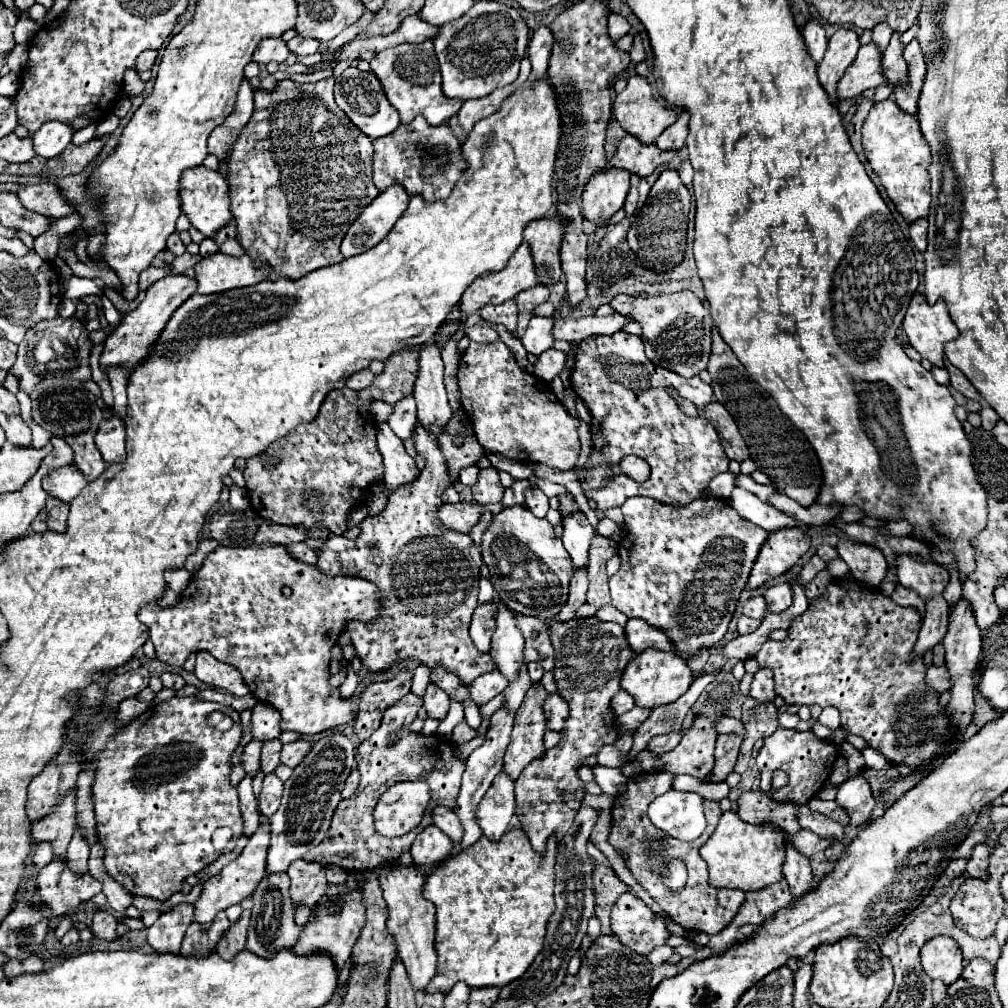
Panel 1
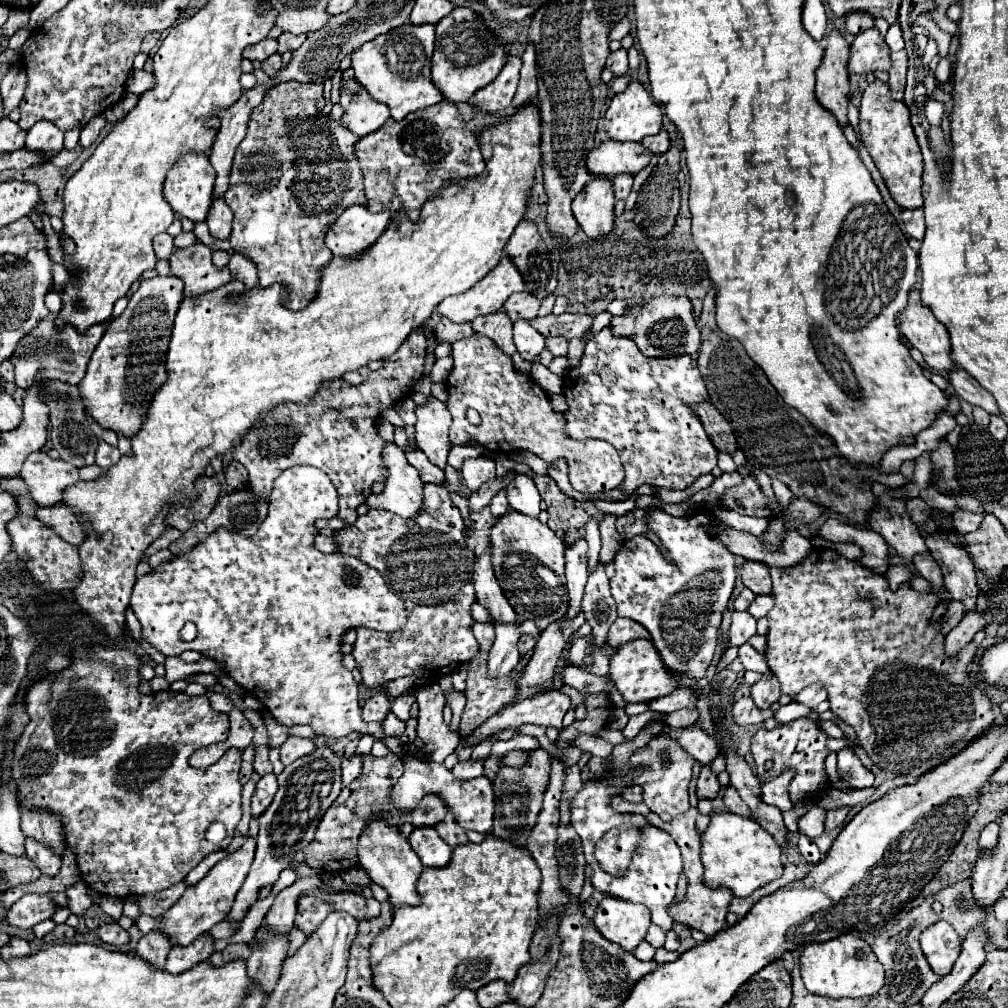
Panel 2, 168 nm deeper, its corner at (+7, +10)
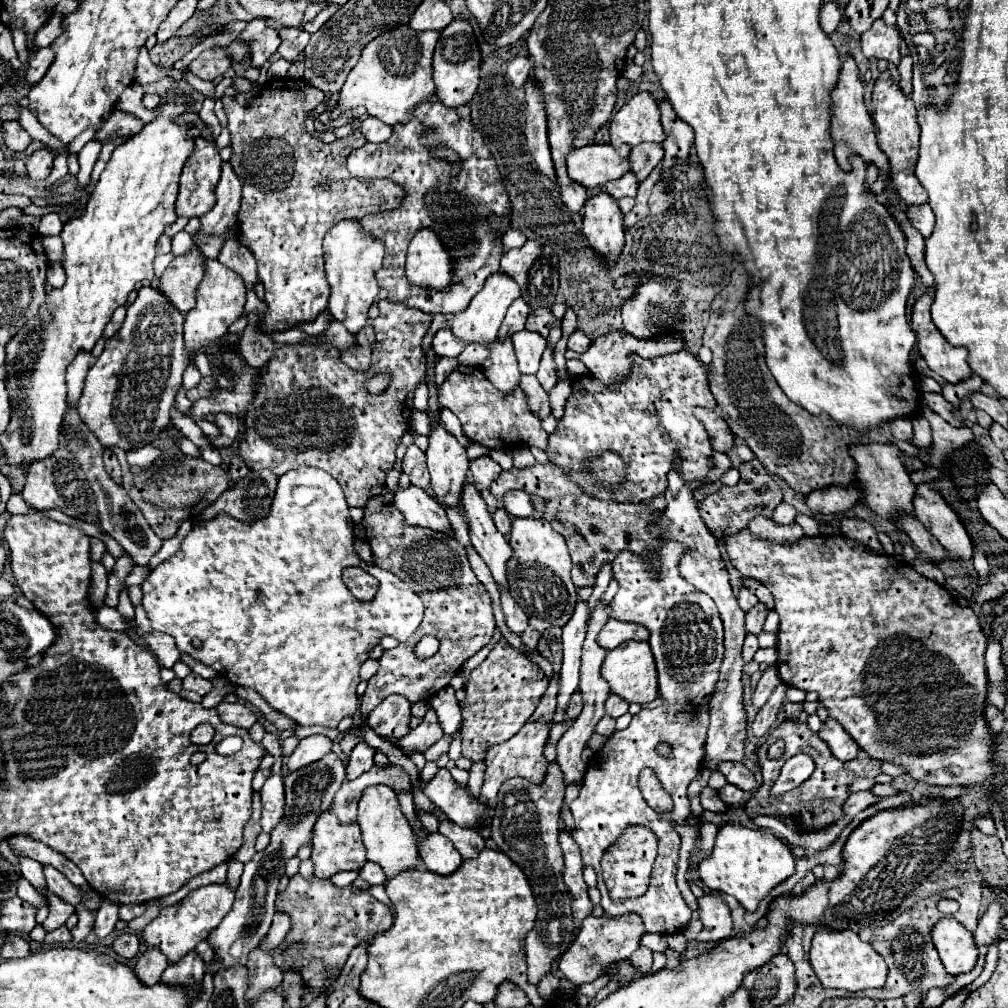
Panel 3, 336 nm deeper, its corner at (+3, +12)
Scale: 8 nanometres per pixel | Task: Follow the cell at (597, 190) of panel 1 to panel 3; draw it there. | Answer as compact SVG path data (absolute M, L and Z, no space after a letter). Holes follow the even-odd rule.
M600 192L586 202L582 232L590 248L594 248L606 264L616 262L616 256L620 256L624 248L624 224L622 212L612 196Z

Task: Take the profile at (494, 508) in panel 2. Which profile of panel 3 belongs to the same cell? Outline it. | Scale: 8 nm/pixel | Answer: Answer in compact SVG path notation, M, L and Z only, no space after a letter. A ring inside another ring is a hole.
M498 508L498 510L494 512L494 524L496 524L496 528L498 528L504 536L508 536L508 532L510 532L510 524L512 524L512 518L508 516L508 512L506 512L504 508Z

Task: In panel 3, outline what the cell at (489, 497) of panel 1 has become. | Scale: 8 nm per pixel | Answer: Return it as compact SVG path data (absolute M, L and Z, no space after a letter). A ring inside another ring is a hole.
M482 456L470 462L470 472L478 488L488 488L500 476L502 468L490 456Z

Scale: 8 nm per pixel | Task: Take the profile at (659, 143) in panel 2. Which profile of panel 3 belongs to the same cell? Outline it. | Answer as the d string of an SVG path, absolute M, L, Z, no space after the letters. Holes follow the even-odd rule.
M638 144L630 150L630 162L632 162L632 172L636 174L636 180L642 182L654 166L662 160L664 150L660 144Z

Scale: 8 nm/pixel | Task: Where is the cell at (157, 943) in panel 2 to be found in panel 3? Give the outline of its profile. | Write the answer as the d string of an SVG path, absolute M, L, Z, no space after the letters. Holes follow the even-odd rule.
M150 948L142 954L142 958L134 966L134 970L136 970L136 976L142 984L152 986L152 984L160 982L160 976L166 966L168 966L168 960L164 960L164 954L156 948Z

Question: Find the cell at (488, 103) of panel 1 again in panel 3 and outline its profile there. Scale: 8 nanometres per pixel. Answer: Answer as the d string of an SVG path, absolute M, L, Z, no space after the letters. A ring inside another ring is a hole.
M514 58L512 62L510 62L510 66L508 66L508 80L516 86L516 88L520 88L520 86L524 86L524 82L528 80L528 76L530 76L530 72L532 72L532 60L530 58Z

